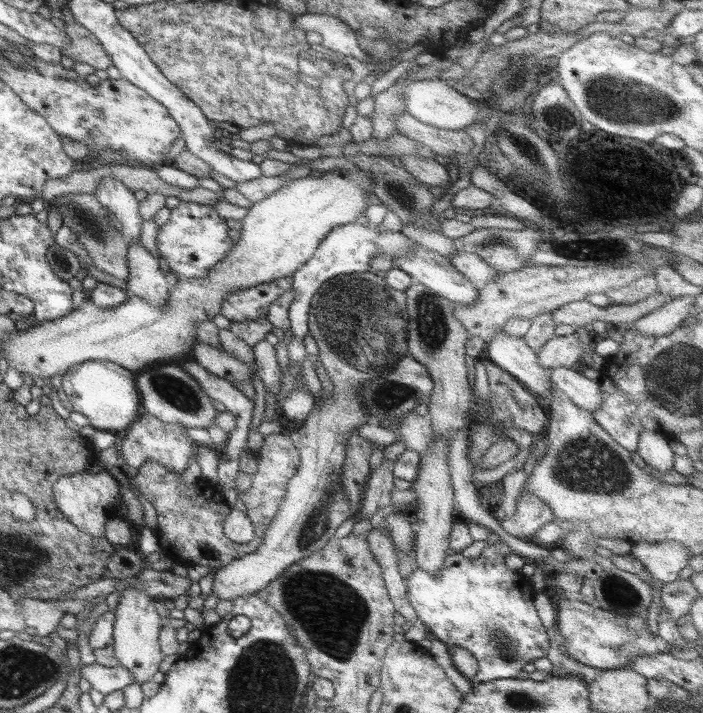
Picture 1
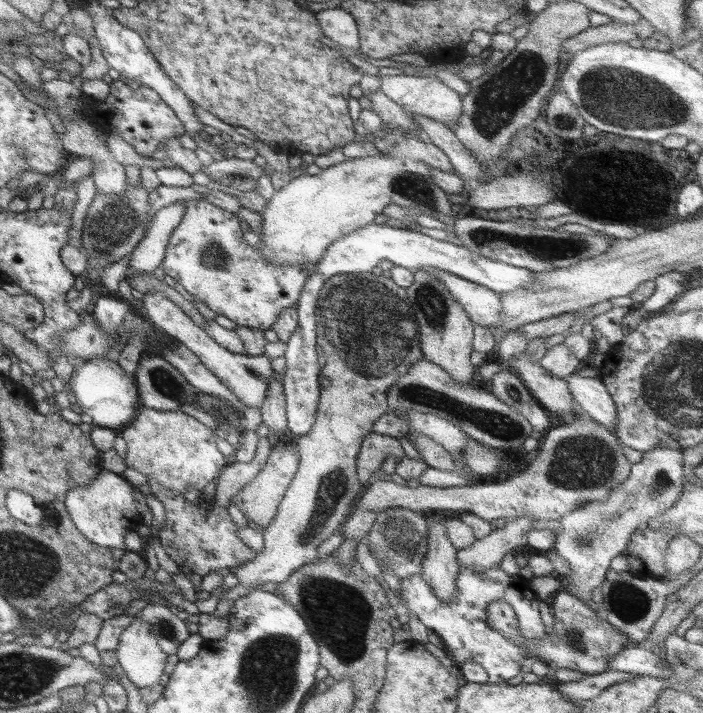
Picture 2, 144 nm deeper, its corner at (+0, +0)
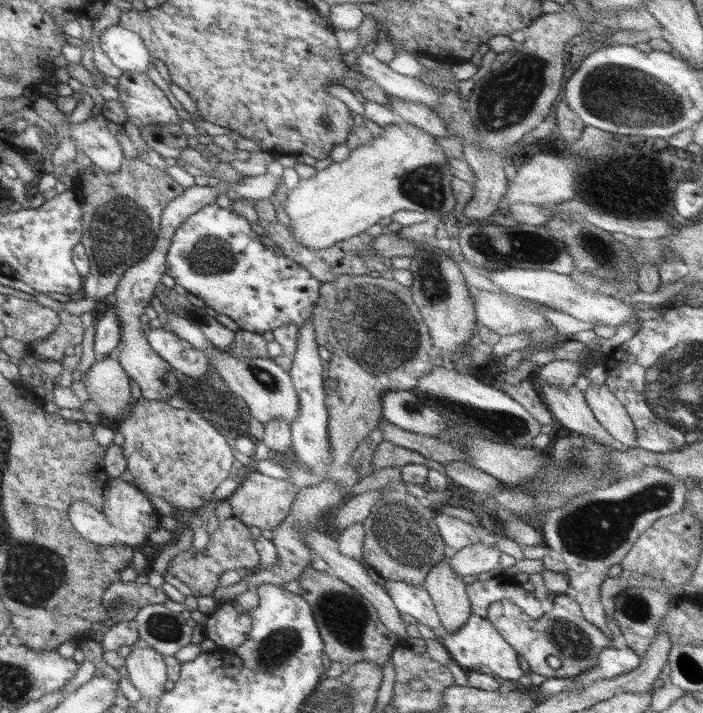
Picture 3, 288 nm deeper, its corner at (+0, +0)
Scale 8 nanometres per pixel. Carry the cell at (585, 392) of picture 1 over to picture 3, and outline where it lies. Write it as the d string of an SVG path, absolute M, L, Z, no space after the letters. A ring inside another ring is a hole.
M589 384L589 388L583 394L583 400L587 404L587 408L591 410L591 414L595 416L595 420L605 428L605 432L617 440L619 444L623 444L627 450L635 448L633 444L633 422L627 416L623 404L607 390L607 386L595 386Z

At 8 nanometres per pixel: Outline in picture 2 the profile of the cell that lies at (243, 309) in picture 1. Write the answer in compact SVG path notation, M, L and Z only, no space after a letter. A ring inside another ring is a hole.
M203 200L183 202L185 216L171 232L161 268L167 276L183 286L183 290L215 316L225 316L235 326L269 330L285 308L295 308L309 268L287 266L275 268L267 264L253 246L241 240L239 218Z

